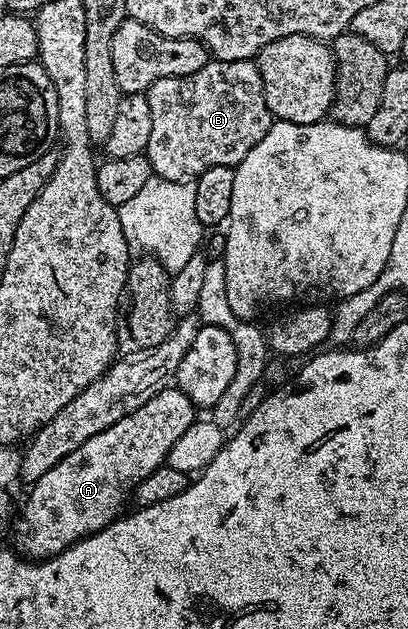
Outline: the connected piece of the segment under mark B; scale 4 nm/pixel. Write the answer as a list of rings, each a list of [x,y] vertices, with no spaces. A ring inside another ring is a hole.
[[[211,59],[192,75],[162,78],[144,94],[151,107],[152,131],[144,155],[156,176],[168,181],[191,181],[214,166],[237,167],[253,146],[260,142],[273,124],[273,116],[264,102],[263,80],[255,61],[224,62]]]

